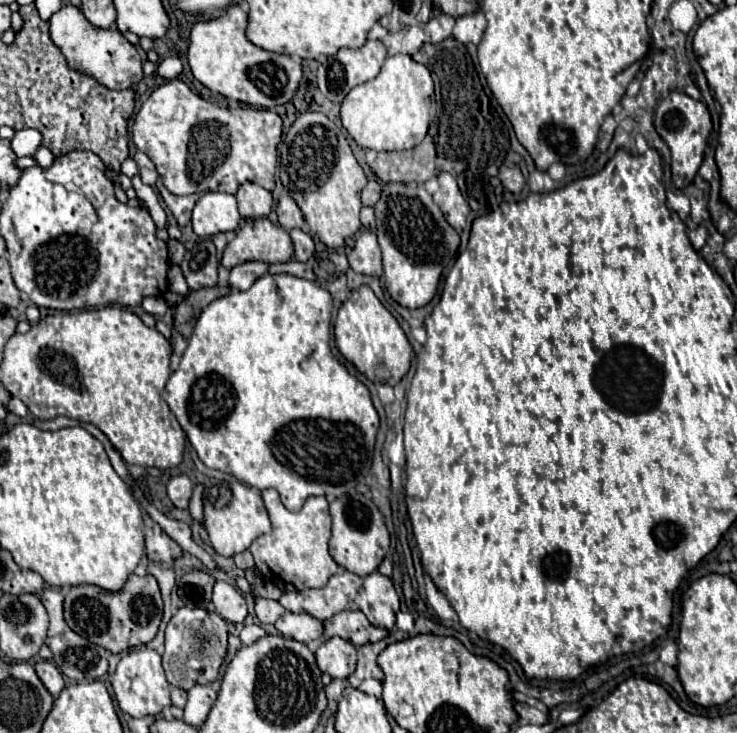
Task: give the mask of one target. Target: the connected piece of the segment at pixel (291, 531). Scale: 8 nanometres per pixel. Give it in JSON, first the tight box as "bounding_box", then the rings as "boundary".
{"bounding_box":[250,489,338,591],"boundary":[[[276,489],[262,491],[262,499],[272,521],[272,531],[268,535],[258,537],[250,545],[256,569],[262,573],[266,581],[272,581],[282,591],[296,591],[300,587],[324,587],[328,579],[338,571],[338,563],[328,553],[328,541],[332,529],[328,501],[324,497],[312,497],[306,499],[300,511],[292,513],[280,501]]]}

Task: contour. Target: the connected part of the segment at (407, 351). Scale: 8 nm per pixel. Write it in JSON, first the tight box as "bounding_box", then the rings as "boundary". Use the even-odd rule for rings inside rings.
{"bounding_box":[334,285,414,387],"boundary":[[[366,285],[352,291],[352,295],[340,307],[334,321],[334,341],[340,355],[344,355],[344,359],[350,361],[372,383],[386,383],[394,387],[410,369],[414,353],[412,345],[408,343],[398,321]]]}

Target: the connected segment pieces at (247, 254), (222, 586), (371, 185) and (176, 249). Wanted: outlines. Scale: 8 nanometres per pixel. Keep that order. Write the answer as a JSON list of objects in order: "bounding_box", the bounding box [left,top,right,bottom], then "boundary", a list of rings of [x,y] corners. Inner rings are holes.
[{"bounding_box":[222,217,294,269],"boundary":[[[264,217],[248,219],[244,227],[236,231],[236,237],[224,249],[222,265],[230,269],[246,261],[286,263],[290,259],[294,259],[294,251],[288,231],[272,225]]]},{"bounding_box":[212,581,248,623],"boundary":[[[216,581],[212,603],[216,607],[216,613],[230,623],[244,623],[248,615],[244,597],[234,589],[234,585],[226,581]]]},{"bounding_box":[362,179,380,205],"boundary":[[[372,179],[362,189],[362,205],[374,205],[380,199],[380,185]]]},{"bounding_box":[168,241,186,263],"boundary":[[[170,241],[168,243],[168,253],[170,253],[170,261],[172,263],[182,263],[182,259],[186,255],[186,247],[180,241]]]}]

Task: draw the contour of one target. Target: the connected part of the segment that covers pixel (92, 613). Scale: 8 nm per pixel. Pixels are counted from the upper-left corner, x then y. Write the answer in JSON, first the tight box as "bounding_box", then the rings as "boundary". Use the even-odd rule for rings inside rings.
{"bounding_box":[64,575,162,653],"boundary":[[[130,575],[126,585],[116,593],[96,585],[76,585],[64,599],[64,617],[72,631],[110,653],[122,653],[130,647],[146,645],[156,637],[162,621],[162,595],[158,581],[152,575]]]}

